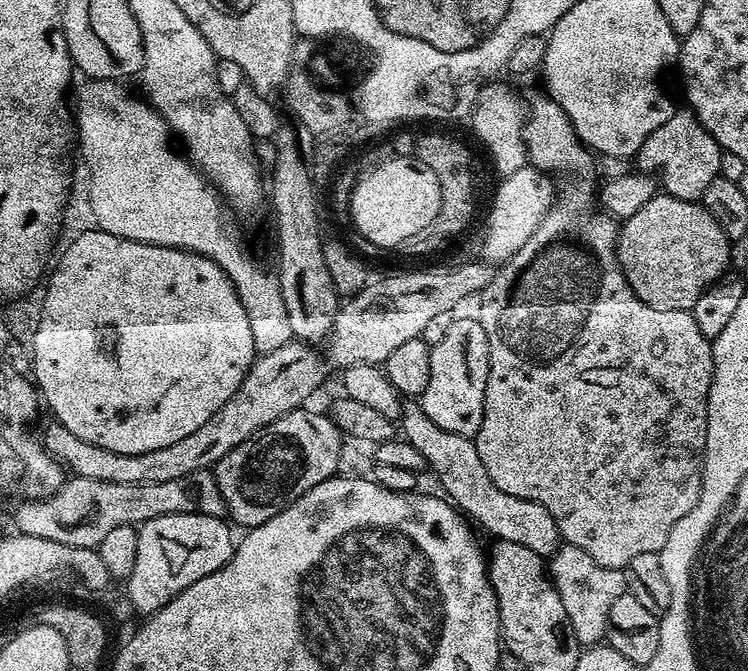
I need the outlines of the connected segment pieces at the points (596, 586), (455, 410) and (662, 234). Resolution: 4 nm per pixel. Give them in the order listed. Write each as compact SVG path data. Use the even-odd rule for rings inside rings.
M573 544L561 545L548 562L549 575L569 615L574 636L582 646L600 643L608 633L609 614L614 601L627 591L627 573L623 569L598 566L584 550Z
M468 316L453 319L450 330L442 338L442 342L431 345L430 382L426 382L426 390L418 398L420 409L442 430L450 430L450 434L462 434L475 437L482 426L484 399L486 398L486 378L488 377L488 359L490 346L486 342L486 330L482 330L479 319Z
M667 194L652 196L650 202L642 206L642 210L630 214L630 218L619 225L616 238L616 257L626 282L630 282L637 298L646 302L646 306L654 306L654 310L687 312L692 309L702 293L729 271L732 248L726 234L714 217L705 210L703 203L674 198Z

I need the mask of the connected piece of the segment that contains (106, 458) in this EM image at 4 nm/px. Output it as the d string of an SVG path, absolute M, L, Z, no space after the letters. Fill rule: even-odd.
M293 342L286 346L278 346L278 350L270 350L257 355L252 362L252 368L242 382L242 386L238 386L238 390L234 390L230 402L226 402L226 406L222 406L222 410L218 410L218 414L214 414L214 418L209 418L203 426L198 426L198 430L194 430L194 434L186 434L186 438L181 438L171 446L162 446L162 450L146 450L146 454L118 454L114 450L102 450L102 446L90 446L90 442L82 442L82 438L74 438L74 434L70 434L70 430L66 430L66 426L55 422L49 422L45 426L42 443L45 450L72 476L97 479L98 482L171 482L186 474L194 474L194 470L215 469L218 461L226 458L226 454L230 454L242 442L246 442L278 418L290 414L296 408L303 408L309 403L307 400L319 390L320 383L328 376L327 362L312 352L315 351L309 345L303 342Z

